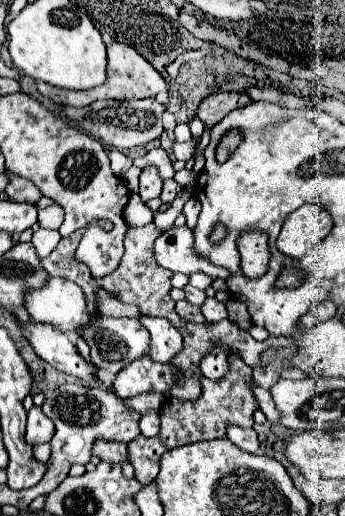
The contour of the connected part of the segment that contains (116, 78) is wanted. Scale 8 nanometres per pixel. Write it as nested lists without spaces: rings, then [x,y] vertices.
[[[112,42],[108,46],[108,82],[102,84],[100,88],[90,88],[90,90],[64,90],[50,86],[46,82],[38,82],[38,90],[42,96],[50,98],[56,104],[64,106],[88,106],[96,100],[106,100],[106,98],[116,98],[116,100],[136,100],[136,98],[150,98],[156,96],[158,92],[166,90],[164,78],[132,48],[126,44]]]

